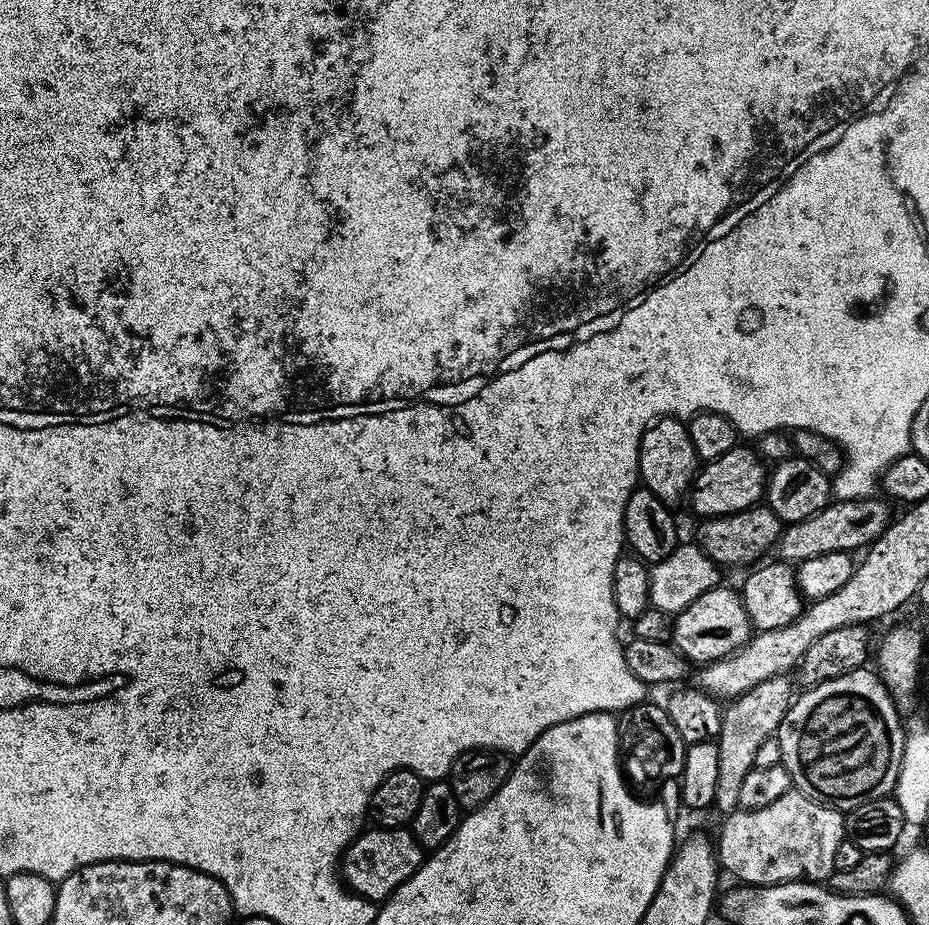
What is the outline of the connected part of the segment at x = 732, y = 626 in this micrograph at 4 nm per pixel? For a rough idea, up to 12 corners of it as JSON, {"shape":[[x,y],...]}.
{"shape":[[735,587],[675,613],[671,643],[693,665],[731,656],[754,629]]}

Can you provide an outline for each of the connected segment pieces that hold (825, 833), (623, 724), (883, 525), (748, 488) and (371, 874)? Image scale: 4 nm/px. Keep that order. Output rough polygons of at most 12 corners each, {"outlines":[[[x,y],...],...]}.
{"outlines":[[[798,791],[723,817],[744,886],[824,882],[845,813]],[[667,707],[619,713],[625,765],[663,782],[684,769],[682,734]],[[884,498],[841,500],[781,531],[798,566],[873,544],[894,519]],[[751,447],[707,461],[690,489],[697,517],[765,499],[765,461]],[[369,827],[342,857],[351,891],[383,902],[426,859],[408,828]]]}

